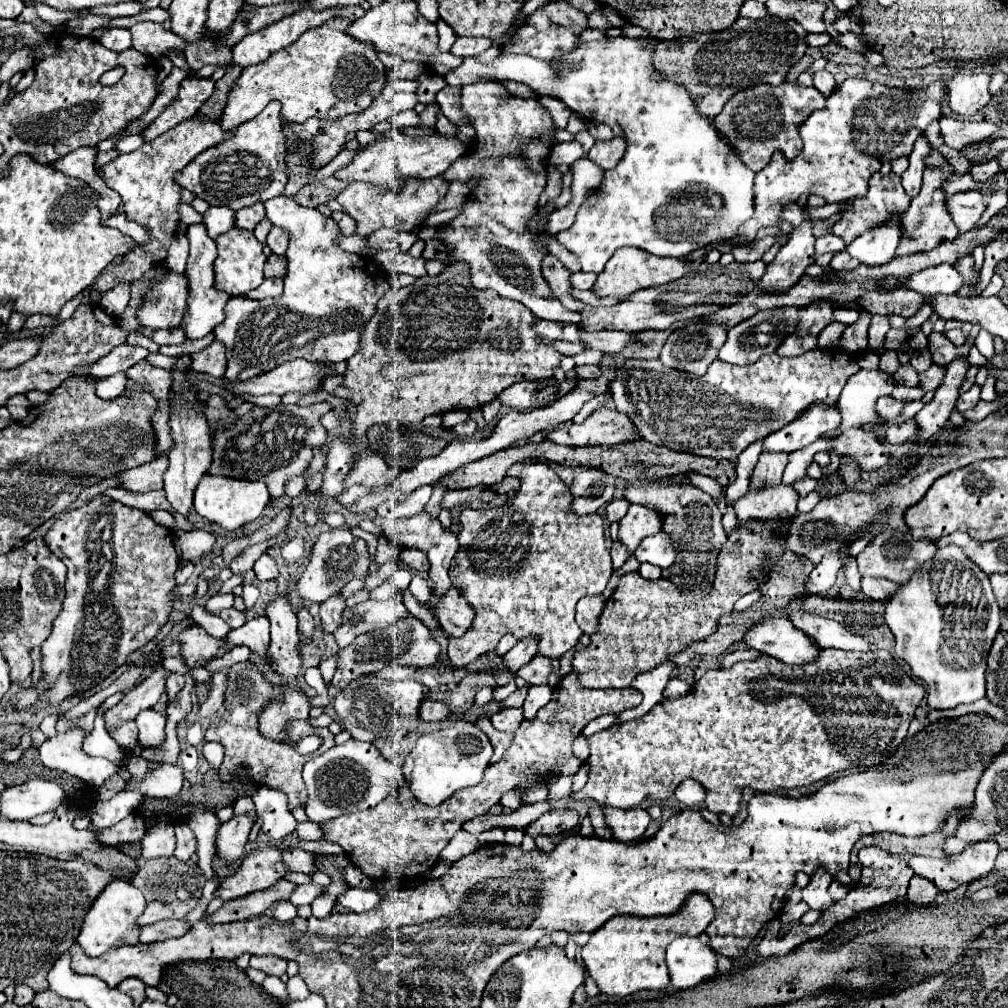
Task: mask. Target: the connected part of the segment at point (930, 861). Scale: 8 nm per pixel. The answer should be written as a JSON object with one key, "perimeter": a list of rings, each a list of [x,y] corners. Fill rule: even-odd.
{"perimeter":[[[989,839],[967,845],[955,859],[947,863],[943,863],[943,859],[913,855],[909,859],[909,867],[917,875],[933,881],[939,889],[951,891],[963,883],[971,883],[979,877],[985,877],[993,869],[997,855],[999,845],[997,841]]]}

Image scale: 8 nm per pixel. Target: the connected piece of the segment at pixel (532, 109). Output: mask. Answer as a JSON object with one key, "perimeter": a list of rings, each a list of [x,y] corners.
{"perimeter":[[[501,81],[493,83],[477,83],[461,89],[461,111],[469,119],[475,129],[475,143],[463,159],[457,159],[441,177],[445,181],[461,181],[469,183],[469,177],[477,177],[477,185],[471,195],[463,201],[461,211],[455,219],[441,225],[437,229],[437,237],[441,243],[451,247],[451,263],[467,263],[471,273],[471,285],[477,289],[493,289],[507,299],[521,301],[525,307],[533,311],[535,317],[549,321],[571,321],[579,323],[579,315],[565,309],[549,291],[547,283],[543,283],[541,275],[541,257],[547,253],[541,245],[535,243],[535,233],[527,229],[527,221],[535,215],[537,201],[547,183],[547,161],[551,157],[557,141],[553,133],[557,131],[549,111],[535,99],[521,99],[507,93],[507,87]]]}

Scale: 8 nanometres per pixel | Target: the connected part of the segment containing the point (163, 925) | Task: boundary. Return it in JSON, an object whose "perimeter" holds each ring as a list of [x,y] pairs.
{"perimeter":[[[165,919],[153,925],[145,925],[141,929],[141,943],[155,943],[155,941],[165,941],[169,937],[183,937],[191,927],[187,925],[185,919]]]}

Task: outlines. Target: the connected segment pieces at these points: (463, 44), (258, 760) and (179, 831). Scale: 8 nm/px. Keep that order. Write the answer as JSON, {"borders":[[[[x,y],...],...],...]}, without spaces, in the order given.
{"borders":[[[[457,37],[453,47],[451,47],[451,53],[465,59],[465,57],[473,57],[473,55],[479,55],[479,53],[487,51],[491,45],[493,45],[493,41],[483,39],[483,37],[477,37],[477,39],[459,39]]],[[[247,659],[247,661],[233,665],[229,669],[229,679],[227,679],[225,713],[209,725],[209,729],[205,731],[205,741],[219,741],[225,747],[225,759],[223,759],[223,765],[219,769],[219,773],[225,781],[235,773],[235,769],[239,765],[247,765],[247,767],[251,767],[249,777],[255,783],[283,791],[289,797],[289,809],[295,809],[297,805],[307,801],[307,789],[305,789],[305,783],[301,779],[301,769],[313,755],[299,755],[293,745],[307,735],[317,735],[323,739],[323,743],[315,753],[321,755],[327,749],[331,749],[335,743],[333,743],[333,735],[329,733],[327,727],[311,727],[307,721],[295,721],[295,719],[291,719],[285,727],[289,743],[265,737],[259,731],[259,717],[263,713],[263,707],[269,701],[281,699],[283,691],[285,691],[283,687],[267,681],[265,671],[257,663]]],[[[185,822],[175,825],[175,837],[177,837],[175,857],[181,861],[187,861],[197,851],[196,837]]]]}

